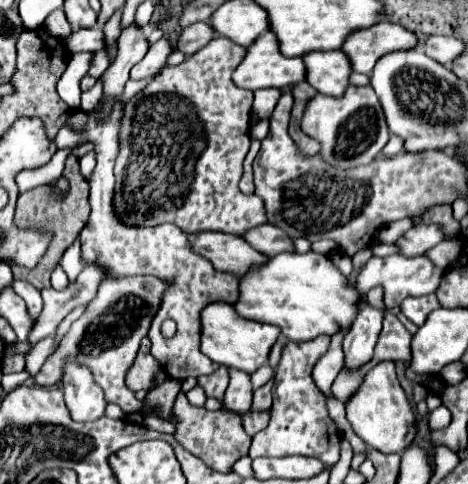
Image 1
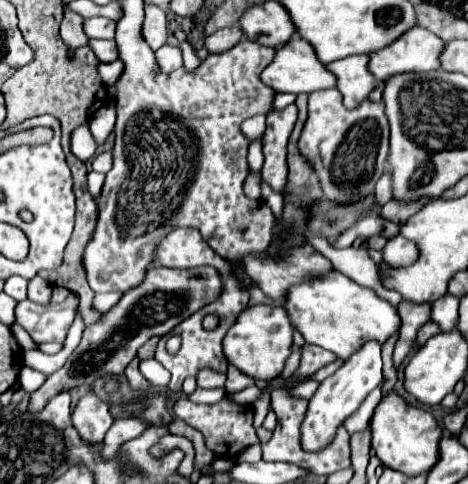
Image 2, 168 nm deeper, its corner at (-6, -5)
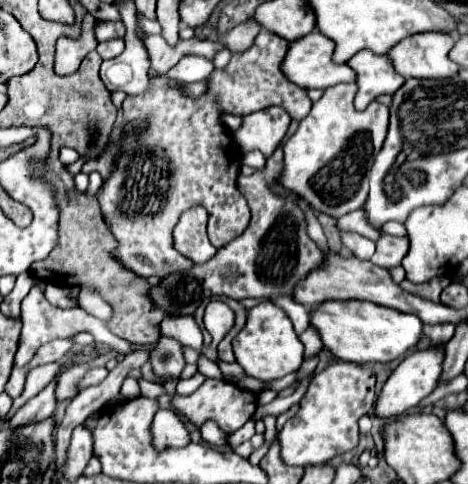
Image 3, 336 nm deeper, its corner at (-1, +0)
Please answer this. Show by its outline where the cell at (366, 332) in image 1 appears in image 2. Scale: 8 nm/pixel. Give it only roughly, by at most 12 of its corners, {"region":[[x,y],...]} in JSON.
{"region":[[364,343],[308,403],[302,447],[324,449],[382,383],[382,345]]}

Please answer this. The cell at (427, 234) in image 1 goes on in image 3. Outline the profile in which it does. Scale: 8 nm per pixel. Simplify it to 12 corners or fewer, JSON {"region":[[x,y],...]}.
{"region":[[381,234],[371,262],[399,266],[409,250],[407,238]]}

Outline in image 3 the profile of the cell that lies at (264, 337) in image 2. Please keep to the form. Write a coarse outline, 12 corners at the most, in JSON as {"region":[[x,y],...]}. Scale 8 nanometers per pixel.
{"region":[[271,300],[249,310],[233,340],[261,382],[297,372],[303,344]]}

